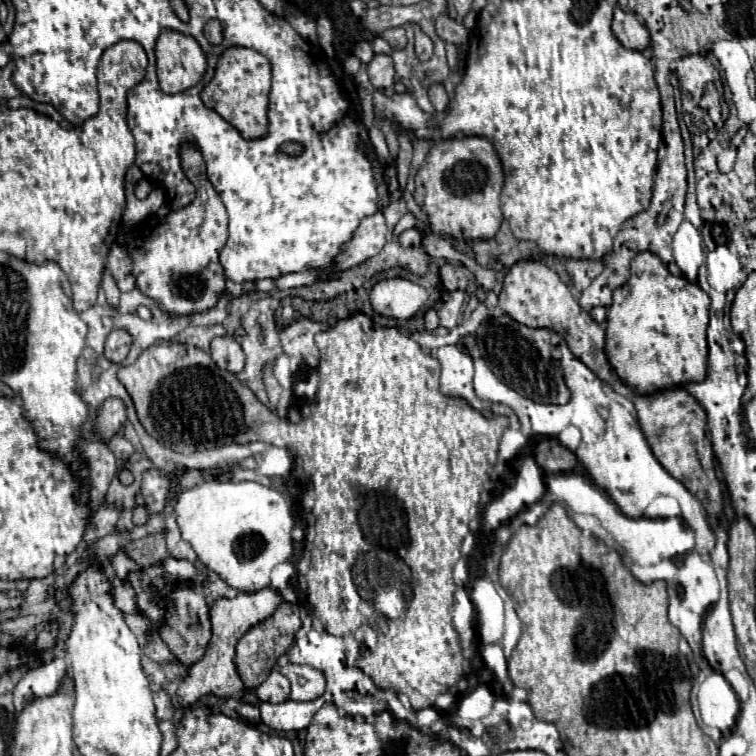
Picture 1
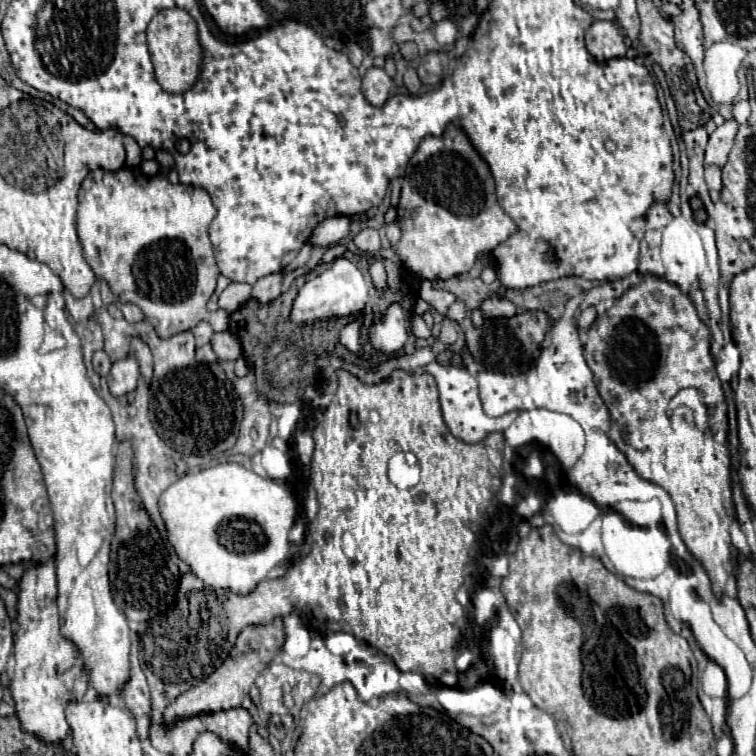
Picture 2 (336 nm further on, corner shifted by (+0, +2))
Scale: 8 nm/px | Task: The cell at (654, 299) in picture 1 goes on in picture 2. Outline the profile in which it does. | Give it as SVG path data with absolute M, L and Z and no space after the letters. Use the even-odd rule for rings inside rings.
M645 274L637 286L631 286L615 304L605 312L609 322L595 322L587 332L585 342L585 360L595 376L597 390L611 414L611 430L609 438L615 446L627 456L635 472L665 488L675 502L677 508L677 522L679 534L693 552L697 560L709 572L713 582L713 592L721 596L727 576L735 568L735 546L731 544L729 524L735 514L733 500L731 500L731 480L729 480L729 448L727 448L727 412L725 412L725 398L721 390L721 382L715 372L715 360L711 354L711 330L699 318L691 298L655 274ZM683 388L697 388L703 392L703 402L711 408L709 430L701 432L693 422L693 412L685 406L677 408L671 416L667 414L669 400Z

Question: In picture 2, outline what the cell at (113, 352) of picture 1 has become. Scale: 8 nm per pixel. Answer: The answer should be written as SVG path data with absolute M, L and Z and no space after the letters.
M97 350L93 354L93 366L99 372L99 376L107 376L111 366L113 366L113 362L111 362L111 358L109 358L109 354L105 350Z

